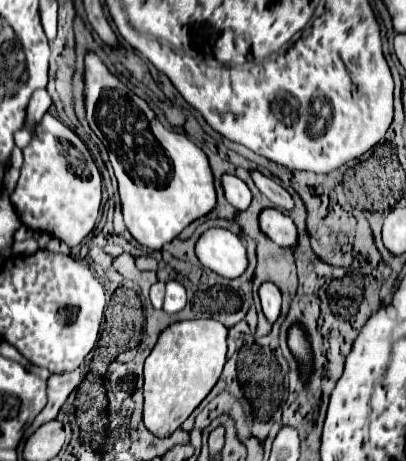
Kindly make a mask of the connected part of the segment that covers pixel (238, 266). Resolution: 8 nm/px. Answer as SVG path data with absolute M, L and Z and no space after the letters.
M207 230L195 246L201 264L221 278L237 280L247 270L247 250L241 240L227 230Z

